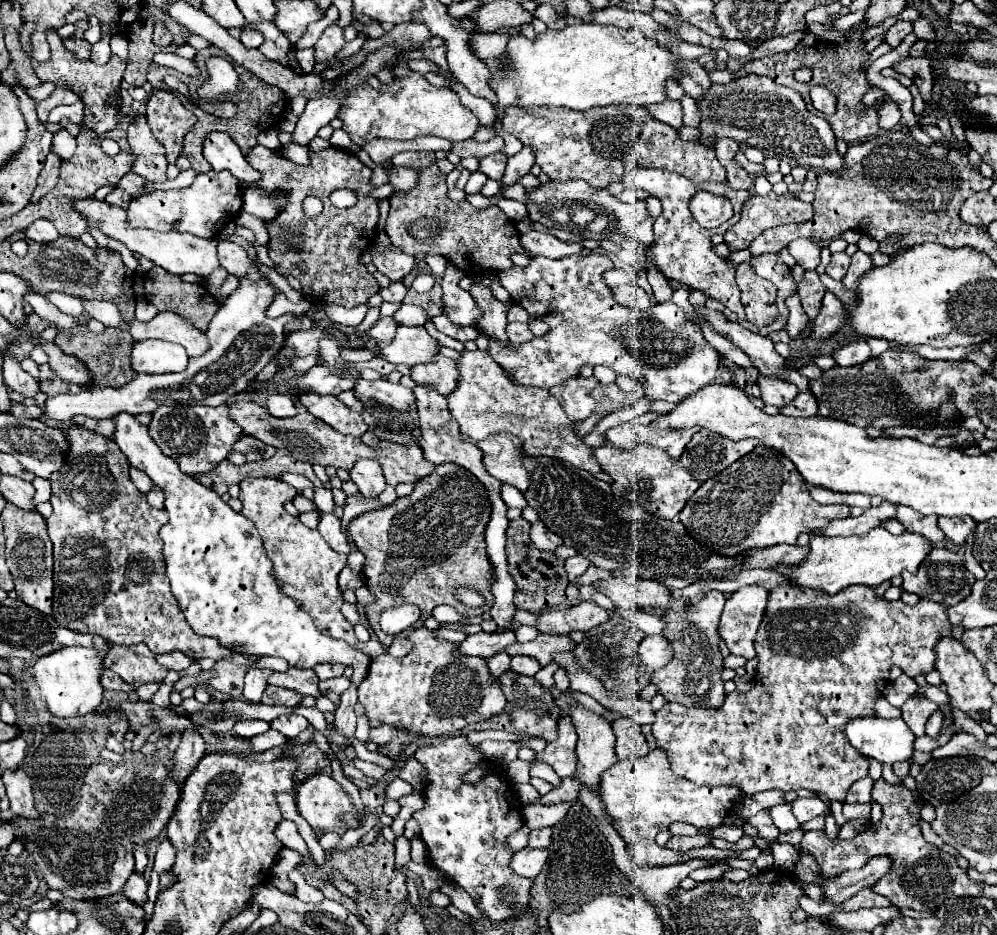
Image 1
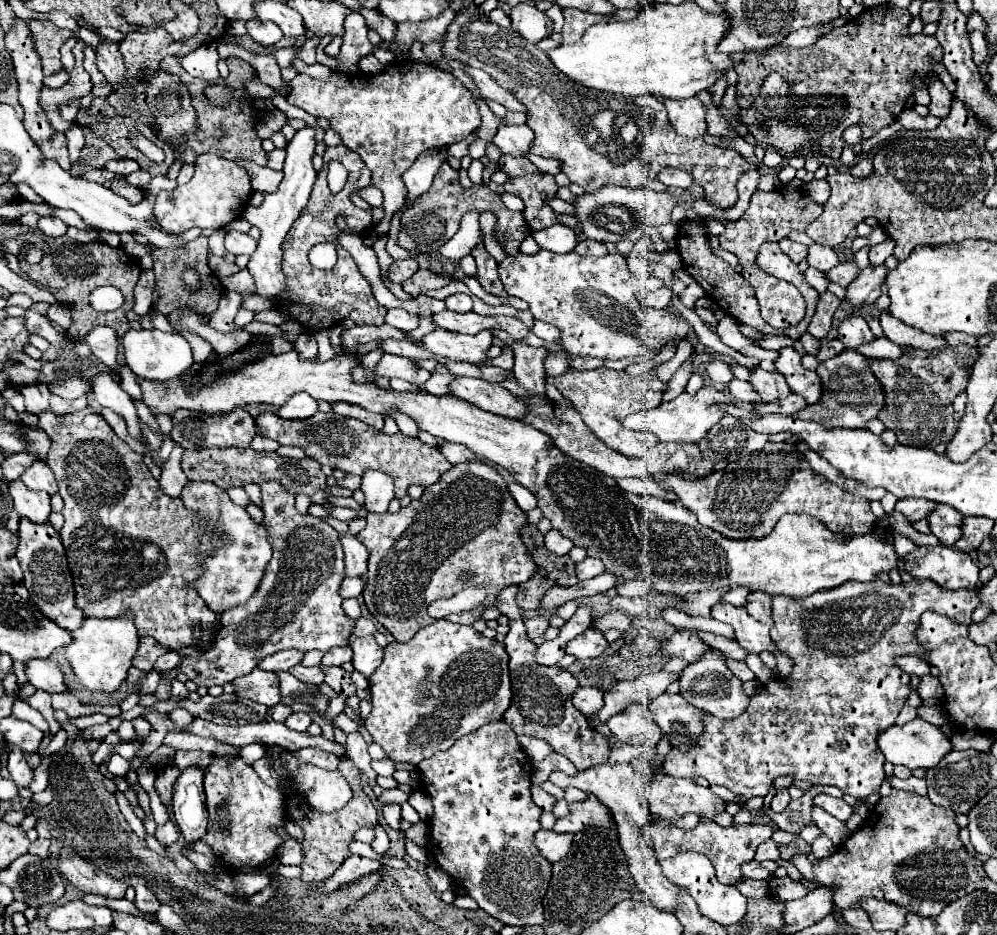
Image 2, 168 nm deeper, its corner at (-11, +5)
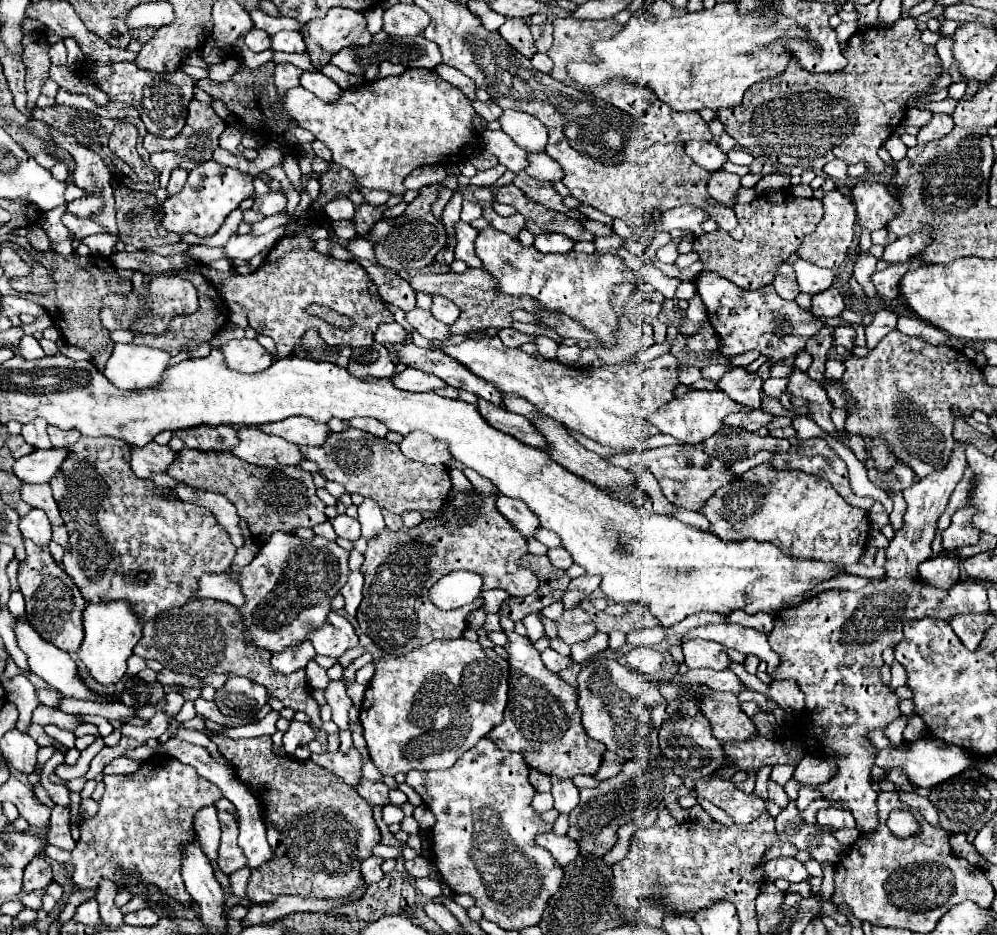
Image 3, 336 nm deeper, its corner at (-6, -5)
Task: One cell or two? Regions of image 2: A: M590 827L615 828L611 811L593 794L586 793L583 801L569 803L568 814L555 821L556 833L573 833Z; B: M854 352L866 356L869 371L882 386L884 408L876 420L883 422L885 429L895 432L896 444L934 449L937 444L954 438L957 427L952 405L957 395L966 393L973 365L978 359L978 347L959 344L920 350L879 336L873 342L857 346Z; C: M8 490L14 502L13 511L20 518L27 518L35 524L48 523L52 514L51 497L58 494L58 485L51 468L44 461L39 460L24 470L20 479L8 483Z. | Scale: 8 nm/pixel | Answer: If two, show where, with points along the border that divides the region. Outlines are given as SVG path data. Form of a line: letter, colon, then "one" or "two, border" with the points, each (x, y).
A: one
B: two, border (903, 346), (899, 357), (870, 357), (868, 359)
C: two, border (20, 478), (30, 489), (46, 491), (51, 496)

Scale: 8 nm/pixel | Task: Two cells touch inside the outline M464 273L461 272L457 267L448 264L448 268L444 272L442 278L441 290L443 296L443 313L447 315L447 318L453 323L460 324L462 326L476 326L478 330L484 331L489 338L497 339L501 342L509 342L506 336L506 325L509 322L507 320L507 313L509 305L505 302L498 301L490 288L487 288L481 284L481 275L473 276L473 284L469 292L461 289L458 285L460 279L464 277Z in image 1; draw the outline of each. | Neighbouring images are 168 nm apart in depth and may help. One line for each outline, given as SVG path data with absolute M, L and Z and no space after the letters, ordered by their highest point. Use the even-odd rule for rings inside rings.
M448 264L441 280L443 313L453 323L474 327L477 321L481 319L483 311L474 302L471 293L458 286L458 282L464 275L457 267Z
M481 275L473 276L473 284L469 292L474 298L474 302L481 307L483 315L476 323L478 330L484 331L489 338L497 339L501 342L509 342L506 336L507 313L509 305L498 301L490 288L481 284Z

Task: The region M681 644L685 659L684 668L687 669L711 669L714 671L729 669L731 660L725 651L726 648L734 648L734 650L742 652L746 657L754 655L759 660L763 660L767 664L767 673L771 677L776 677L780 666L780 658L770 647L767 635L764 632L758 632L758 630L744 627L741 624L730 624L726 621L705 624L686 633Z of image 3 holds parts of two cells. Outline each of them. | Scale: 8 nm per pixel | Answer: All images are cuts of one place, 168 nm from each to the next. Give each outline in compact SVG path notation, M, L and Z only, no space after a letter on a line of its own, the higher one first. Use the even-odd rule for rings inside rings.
M725 622L711 623L695 628L686 633L683 641L692 639L703 639L718 642L726 648L734 648L742 652L744 656L754 655L767 664L767 673L776 677L780 658L772 650L768 643L767 635L753 628L744 627L741 624L730 624Z
M703 639L682 641L681 644L684 668L722 671L730 667L731 660L723 644Z

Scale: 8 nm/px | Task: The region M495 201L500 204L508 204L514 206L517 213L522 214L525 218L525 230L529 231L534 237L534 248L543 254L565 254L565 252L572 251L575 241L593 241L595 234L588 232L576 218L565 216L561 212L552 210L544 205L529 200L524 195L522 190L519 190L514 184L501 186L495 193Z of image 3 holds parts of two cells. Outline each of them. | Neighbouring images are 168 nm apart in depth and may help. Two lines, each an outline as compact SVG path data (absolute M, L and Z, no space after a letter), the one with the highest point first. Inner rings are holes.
M514 184L501 186L495 193L495 201L514 206L525 218L525 230L534 237L547 233L558 233L575 241L593 241L595 234L588 232L576 218L565 216L544 205L529 200Z
M547 233L535 236L533 245L543 254L565 254L572 251L575 240L558 233Z

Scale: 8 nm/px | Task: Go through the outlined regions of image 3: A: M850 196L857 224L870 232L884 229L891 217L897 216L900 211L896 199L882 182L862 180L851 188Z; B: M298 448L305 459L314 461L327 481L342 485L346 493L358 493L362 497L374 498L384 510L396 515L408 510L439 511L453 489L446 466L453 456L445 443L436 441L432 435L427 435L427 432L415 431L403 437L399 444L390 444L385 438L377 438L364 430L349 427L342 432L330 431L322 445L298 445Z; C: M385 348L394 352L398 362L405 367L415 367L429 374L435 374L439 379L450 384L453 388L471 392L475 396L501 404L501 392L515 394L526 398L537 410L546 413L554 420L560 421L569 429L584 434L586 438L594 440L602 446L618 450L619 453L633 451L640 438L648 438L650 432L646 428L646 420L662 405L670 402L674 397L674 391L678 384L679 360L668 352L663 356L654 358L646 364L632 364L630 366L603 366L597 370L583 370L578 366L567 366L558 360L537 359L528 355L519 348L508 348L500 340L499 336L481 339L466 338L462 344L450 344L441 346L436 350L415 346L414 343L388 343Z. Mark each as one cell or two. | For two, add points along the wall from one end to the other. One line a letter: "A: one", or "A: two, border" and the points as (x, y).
A: one
B: two, border (399, 444), (399, 449), (411, 459), (429, 464), (443, 463), (445, 465)
C: two, border (438, 348), (474, 375), (489, 381), (501, 391)

